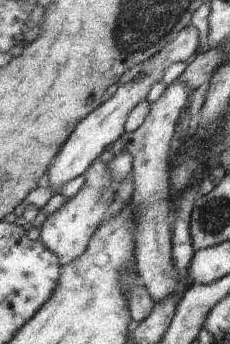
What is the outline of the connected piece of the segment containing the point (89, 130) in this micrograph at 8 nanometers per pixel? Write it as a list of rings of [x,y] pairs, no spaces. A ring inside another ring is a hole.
[[[191,25],[183,29],[181,34],[172,43],[169,43],[157,56],[149,60],[149,63],[144,65],[143,72],[137,75],[131,82],[119,87],[116,93],[105,101],[100,108],[93,111],[84,121],[81,121],[81,124],[75,129],[73,135],[69,137],[56,160],[52,163],[52,168],[46,174],[49,183],[48,188],[53,193],[59,194],[61,187],[65,183],[69,183],[75,177],[84,175],[95,161],[105,156],[105,149],[115,143],[117,139],[120,140],[123,133],[126,133],[125,125],[129,115],[131,115],[131,111],[141,101],[147,99],[147,95],[149,95],[149,91],[153,89],[155,83],[163,81],[165,71],[173,63],[177,63],[177,61],[187,65],[189,59],[197,53],[197,49],[199,49],[199,31],[197,31],[197,27]]]

